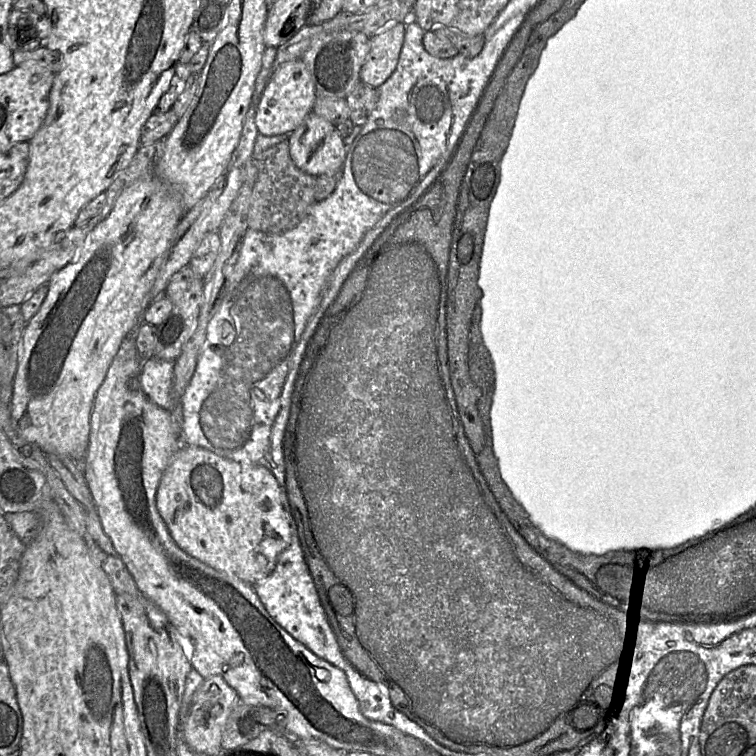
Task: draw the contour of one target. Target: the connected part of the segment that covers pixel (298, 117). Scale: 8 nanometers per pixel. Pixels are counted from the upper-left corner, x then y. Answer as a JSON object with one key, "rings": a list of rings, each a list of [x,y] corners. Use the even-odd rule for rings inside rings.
{"rings":[[[301,58],[277,65],[257,107],[255,124],[259,134],[289,135],[304,121],[316,99],[314,82]]]}

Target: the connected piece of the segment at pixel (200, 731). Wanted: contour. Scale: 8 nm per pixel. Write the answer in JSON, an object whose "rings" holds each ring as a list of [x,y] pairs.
{"rings":[[[215,675],[204,679],[194,695],[182,725],[185,743],[199,755],[223,752],[221,748],[223,730],[231,711],[239,703],[237,692],[221,676]]]}

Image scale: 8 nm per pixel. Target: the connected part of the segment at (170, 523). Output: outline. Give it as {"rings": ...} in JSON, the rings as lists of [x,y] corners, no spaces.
{"rings":[[[181,443],[160,479],[156,507],[171,537],[183,551],[251,585],[269,576],[295,533],[295,522],[285,491],[268,468],[240,463],[184,443]]]}

